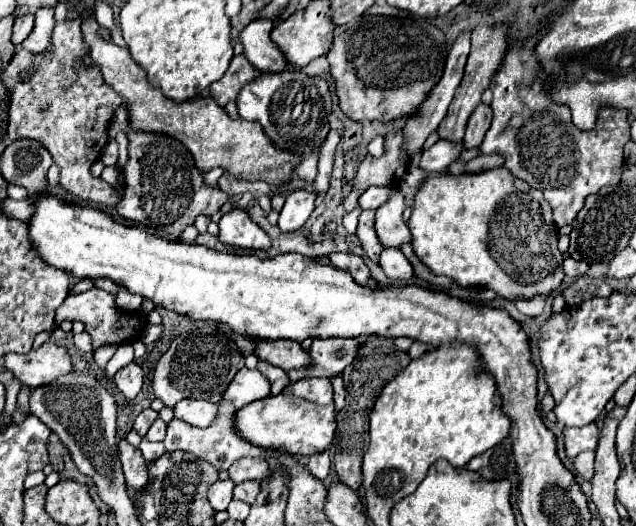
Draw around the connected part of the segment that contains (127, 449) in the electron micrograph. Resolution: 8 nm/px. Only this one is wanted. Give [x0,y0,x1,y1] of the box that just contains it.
[120,439,150,493]

